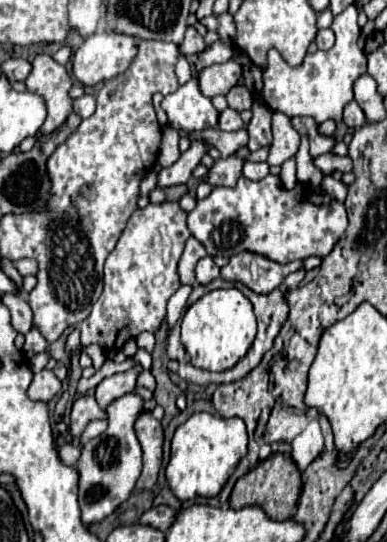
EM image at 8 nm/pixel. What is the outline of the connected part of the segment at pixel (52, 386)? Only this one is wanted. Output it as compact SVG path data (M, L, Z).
M44 369L44 371L34 375L34 381L28 389L28 397L34 401L48 403L60 391L60 387L62 387L60 379L50 369Z

